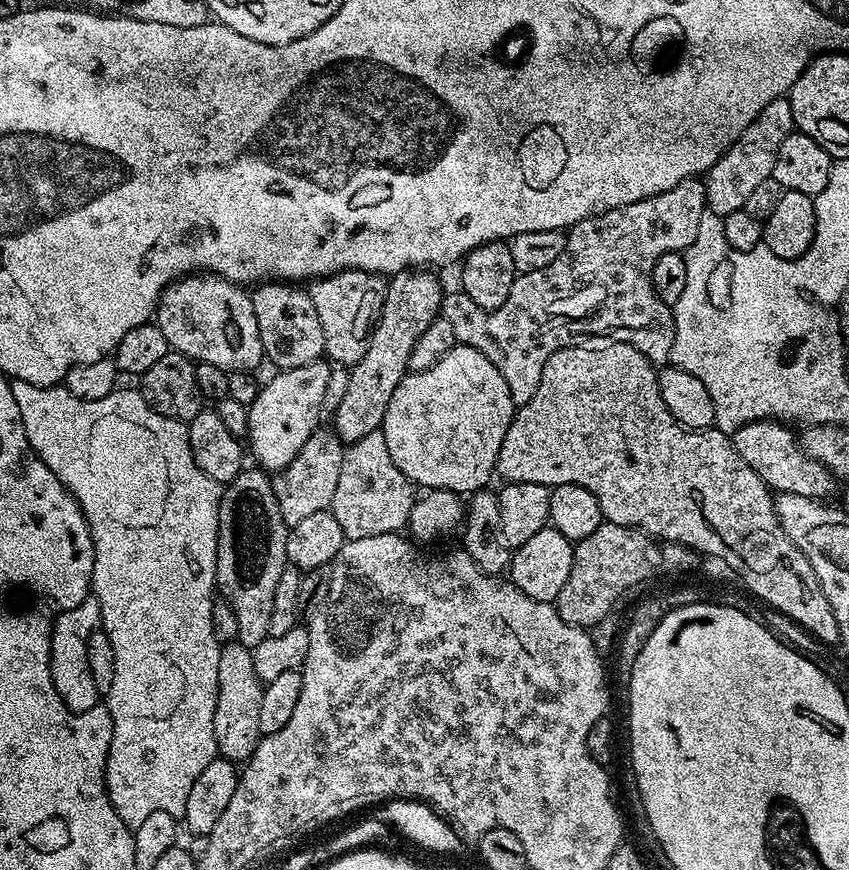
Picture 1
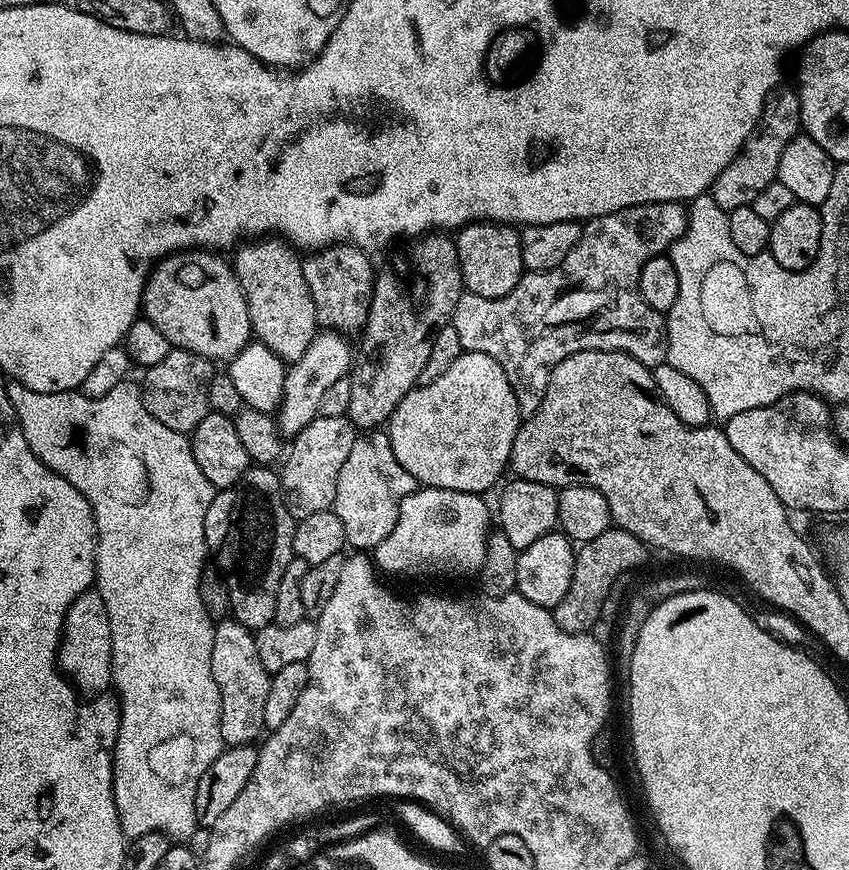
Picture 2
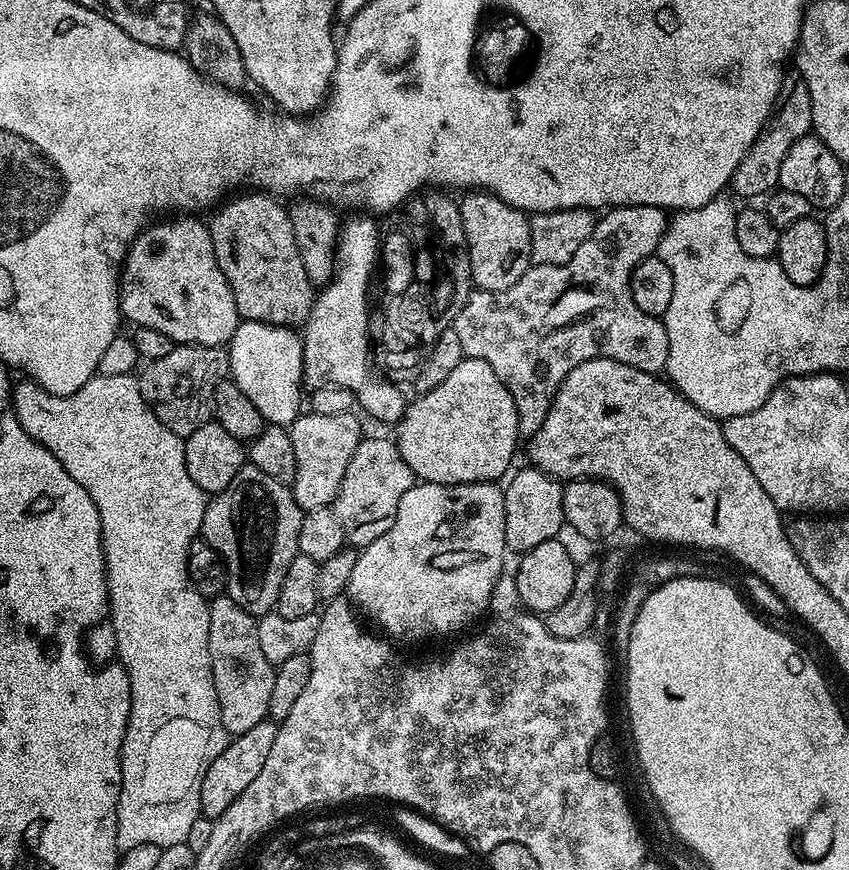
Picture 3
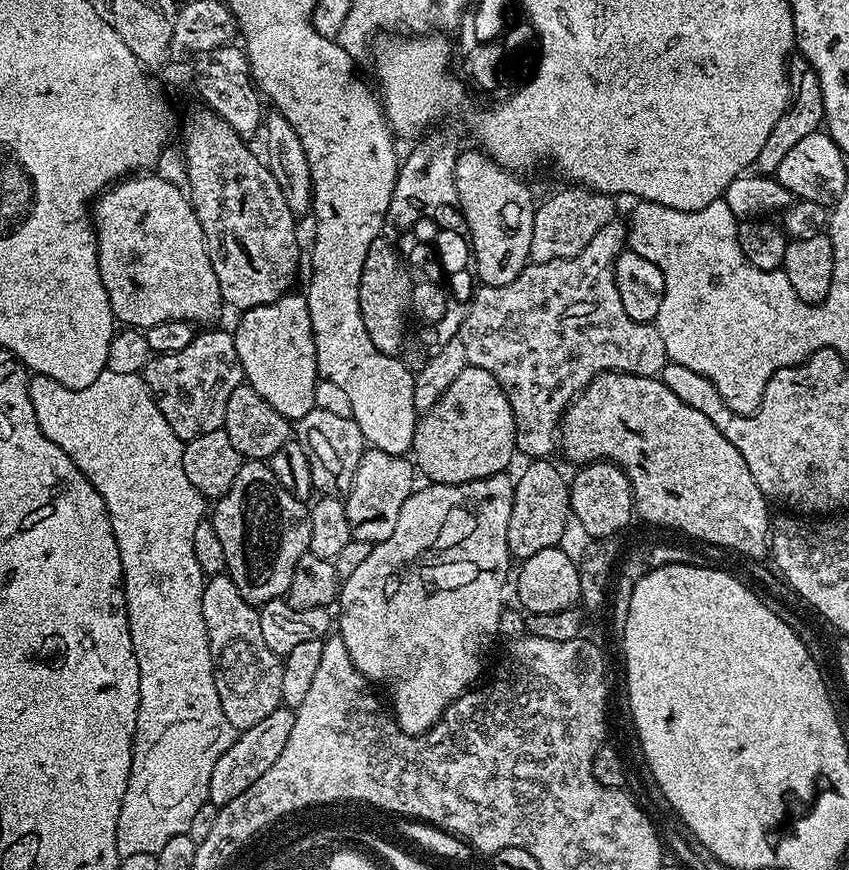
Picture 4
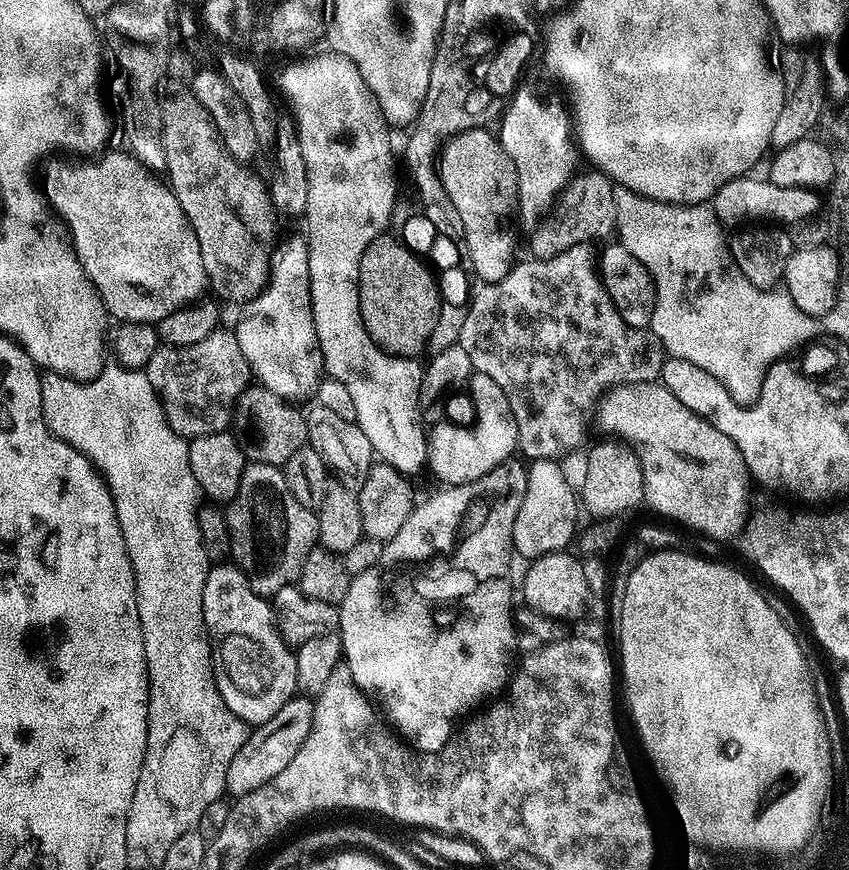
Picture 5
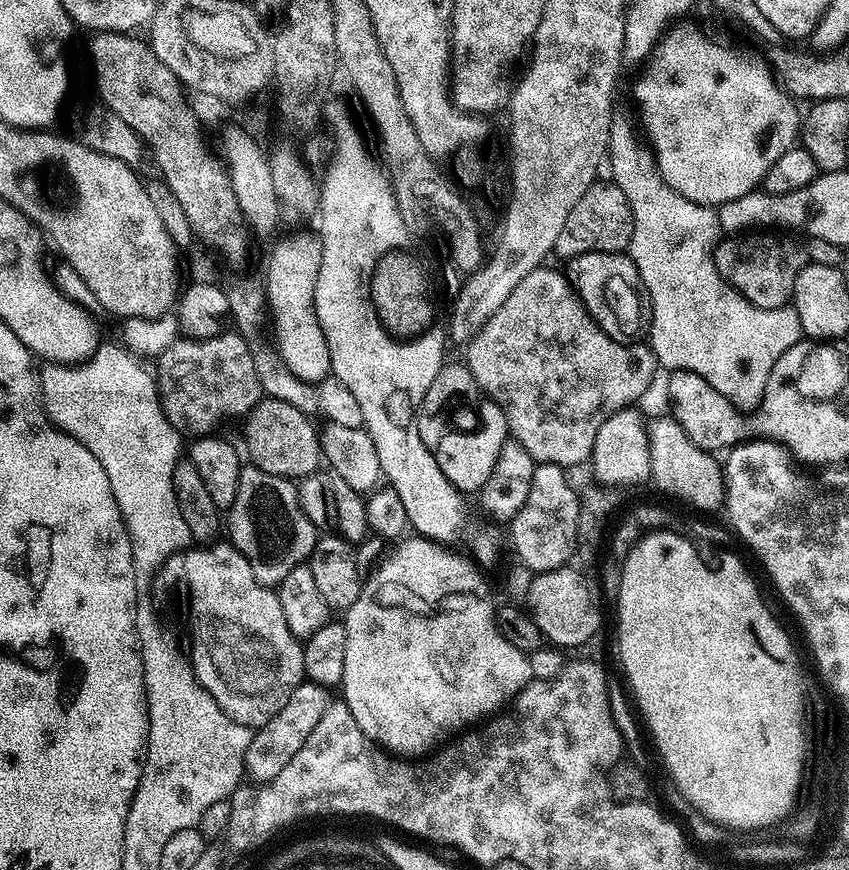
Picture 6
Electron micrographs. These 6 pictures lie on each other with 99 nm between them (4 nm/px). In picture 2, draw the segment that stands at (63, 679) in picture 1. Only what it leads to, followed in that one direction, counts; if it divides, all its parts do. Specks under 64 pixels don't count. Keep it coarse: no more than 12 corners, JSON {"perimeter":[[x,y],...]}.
{"perimeter":[[100,592],[64,616],[57,664],[79,693],[111,685],[109,615]]}

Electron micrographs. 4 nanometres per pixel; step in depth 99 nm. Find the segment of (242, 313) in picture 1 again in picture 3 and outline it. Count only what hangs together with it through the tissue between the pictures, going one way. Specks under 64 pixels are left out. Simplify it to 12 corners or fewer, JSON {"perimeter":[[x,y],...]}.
{"perimeter":[[205,221],[149,223],[120,270],[120,314],[178,344],[241,324]]}

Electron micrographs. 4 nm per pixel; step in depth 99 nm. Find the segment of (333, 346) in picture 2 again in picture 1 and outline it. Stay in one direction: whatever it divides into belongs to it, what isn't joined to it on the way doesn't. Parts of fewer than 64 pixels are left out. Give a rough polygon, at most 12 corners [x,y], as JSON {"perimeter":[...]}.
{"perimeter":[[323,359],[277,371],[248,410],[261,469],[290,466],[321,423]]}

